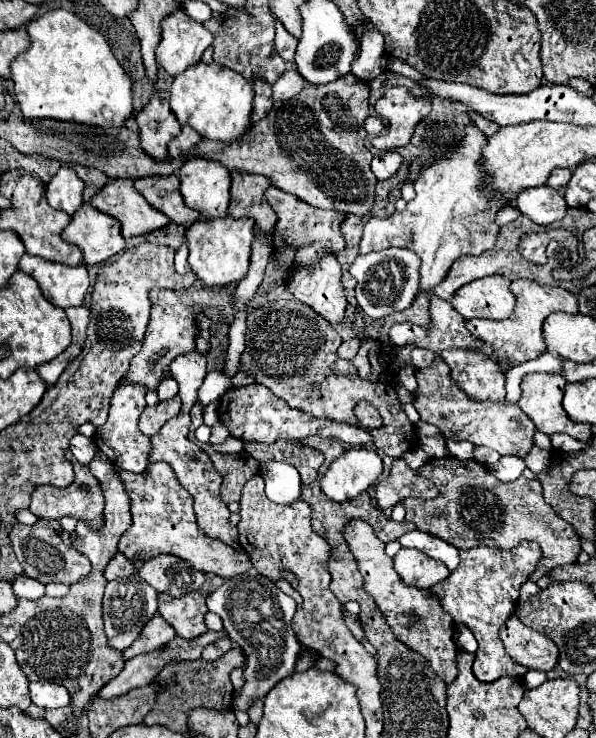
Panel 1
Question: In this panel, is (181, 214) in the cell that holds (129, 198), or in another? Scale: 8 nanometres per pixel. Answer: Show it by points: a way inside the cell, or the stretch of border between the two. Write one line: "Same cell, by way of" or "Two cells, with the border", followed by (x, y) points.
Two cells, with the border (134, 180), (135, 189), (153, 207), (165, 212), (169, 219), (172, 219), (172, 223)

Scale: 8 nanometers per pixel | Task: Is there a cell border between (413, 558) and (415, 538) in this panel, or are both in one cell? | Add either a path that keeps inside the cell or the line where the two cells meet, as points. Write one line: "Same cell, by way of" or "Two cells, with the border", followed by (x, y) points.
Two cells, with the border (402, 547), (417, 548), (419, 551), (423, 551), (425, 555), (435, 558), (437, 561), (442, 561), (450, 572)

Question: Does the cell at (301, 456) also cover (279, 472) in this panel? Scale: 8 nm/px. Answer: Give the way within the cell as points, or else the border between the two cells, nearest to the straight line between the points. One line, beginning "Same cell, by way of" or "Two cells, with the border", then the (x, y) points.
Two cells, with the border (258, 462), (267, 462), (275, 460), (283, 463), (288, 463), (289, 465), (292, 465), (293, 467), (295, 467), (295, 469), (297, 469), (302, 484)

